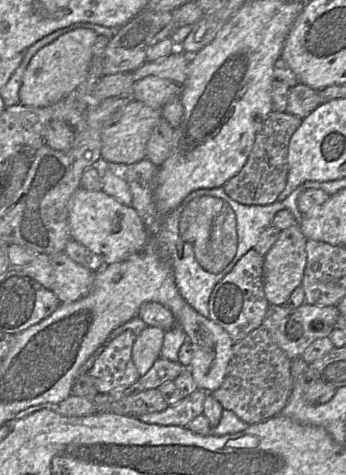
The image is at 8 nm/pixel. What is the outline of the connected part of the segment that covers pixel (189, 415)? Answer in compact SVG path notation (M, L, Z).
M196 389L176 405L168 406L161 412L142 414L132 417L137 417L140 421L148 424L187 427L187 424L191 420L203 414L203 404L207 394L207 392L201 389Z

